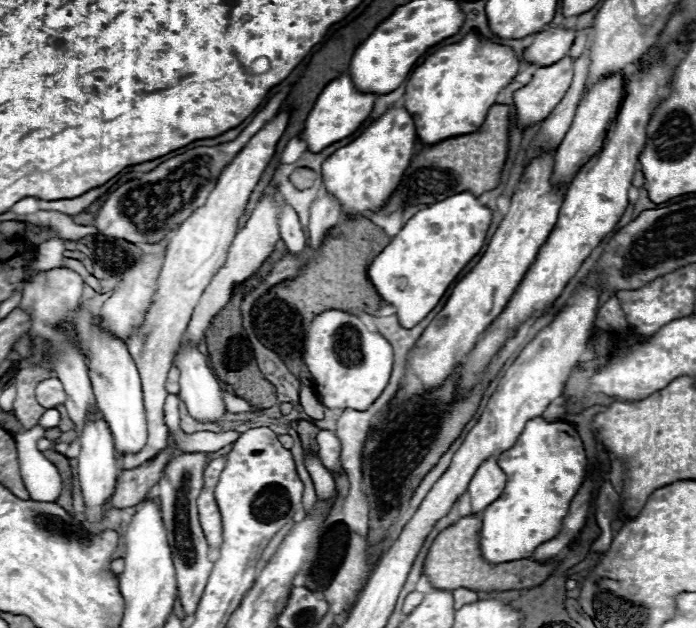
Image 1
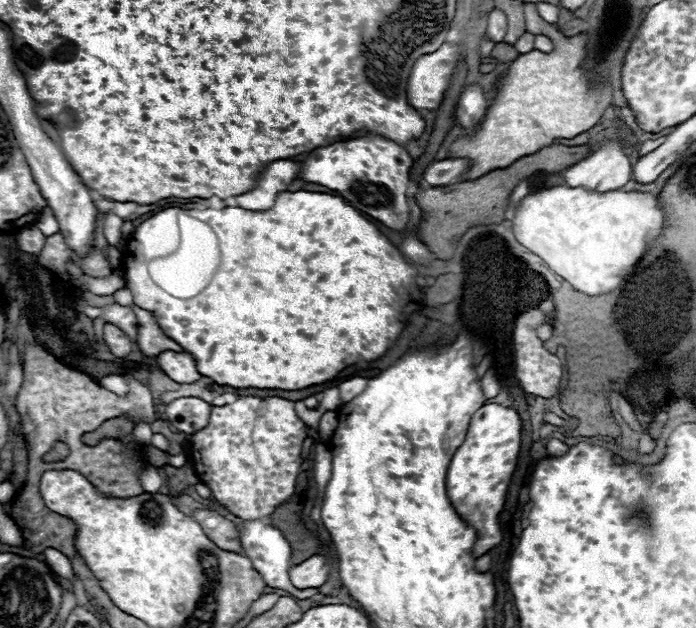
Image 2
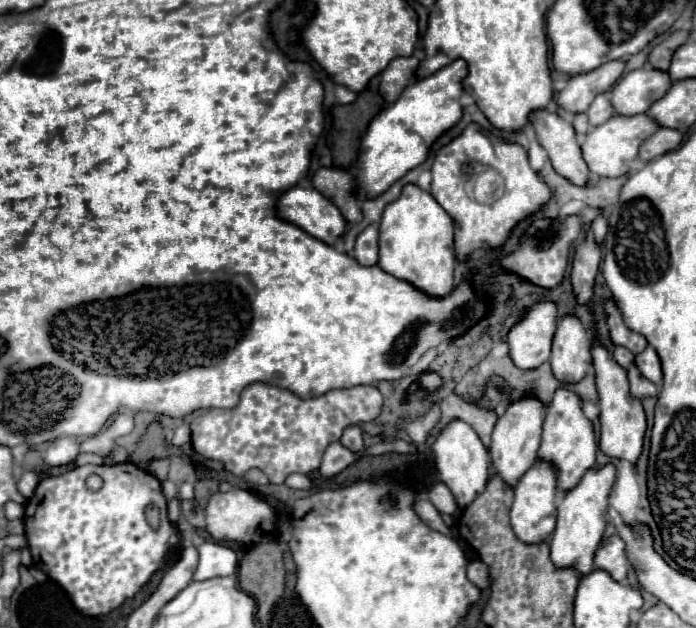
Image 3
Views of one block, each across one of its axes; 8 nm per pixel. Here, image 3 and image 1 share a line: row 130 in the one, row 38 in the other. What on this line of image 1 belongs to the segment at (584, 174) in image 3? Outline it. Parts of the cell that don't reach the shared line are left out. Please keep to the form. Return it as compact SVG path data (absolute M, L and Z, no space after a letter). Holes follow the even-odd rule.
M552 28L542 30L536 34L534 42L526 48L524 60L538 64L538 66L550 66L558 62L558 58L564 58L576 38L574 28Z

